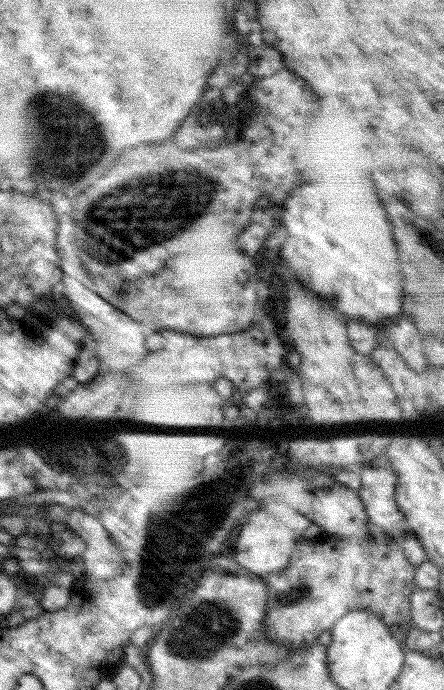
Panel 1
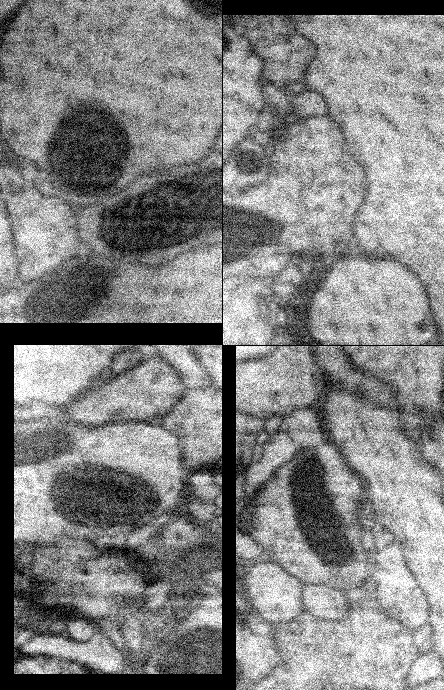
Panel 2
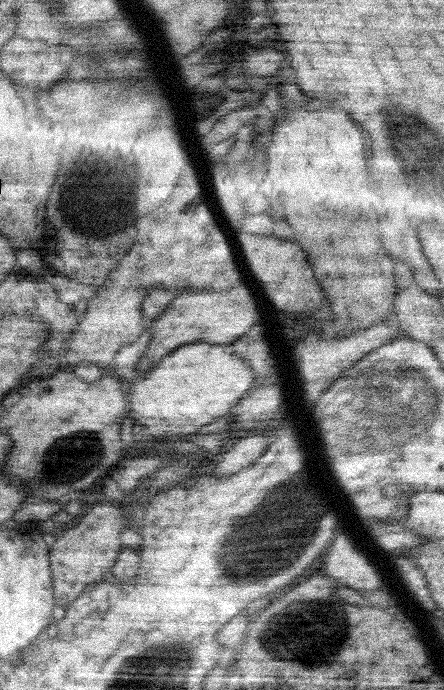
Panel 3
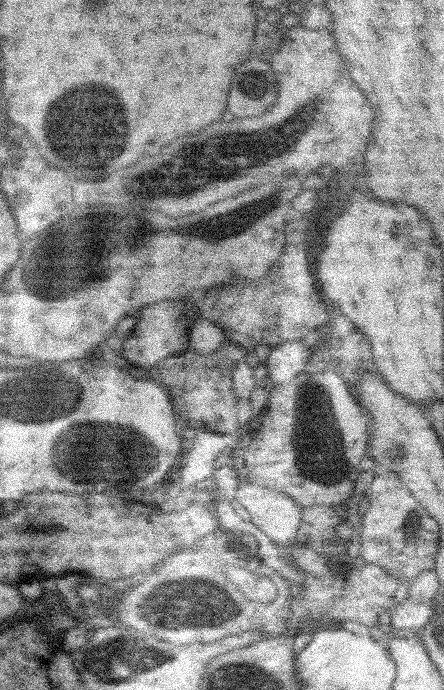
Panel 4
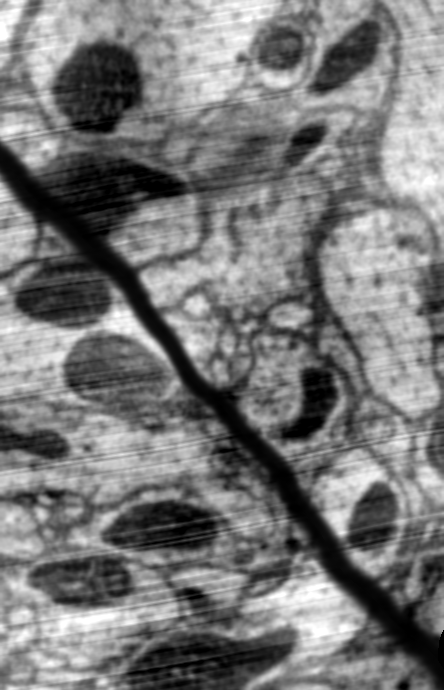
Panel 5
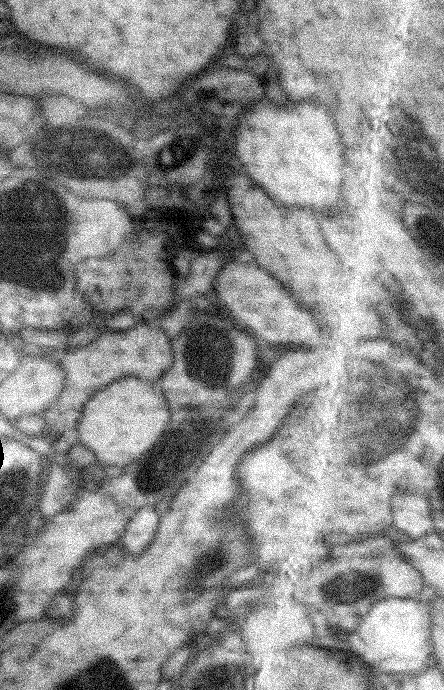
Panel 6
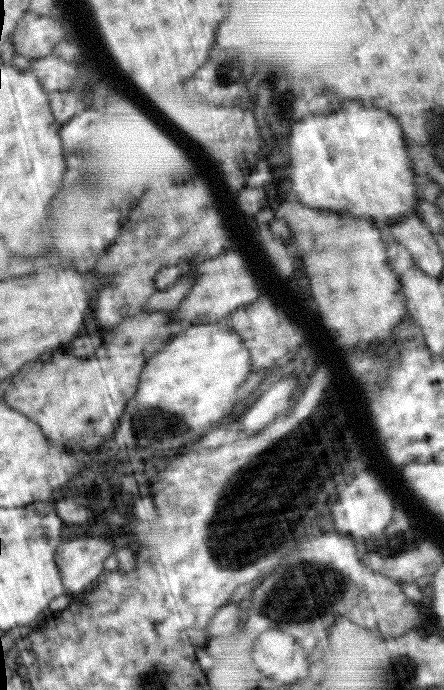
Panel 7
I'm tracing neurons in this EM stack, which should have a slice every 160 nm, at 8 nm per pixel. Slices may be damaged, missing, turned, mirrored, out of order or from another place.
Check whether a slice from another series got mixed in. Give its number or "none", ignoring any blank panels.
none

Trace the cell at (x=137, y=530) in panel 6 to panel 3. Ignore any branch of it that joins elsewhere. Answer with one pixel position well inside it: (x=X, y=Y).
(x=245, y=451)

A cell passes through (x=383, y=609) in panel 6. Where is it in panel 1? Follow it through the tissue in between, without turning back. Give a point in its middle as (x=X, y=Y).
(x=363, y=658)

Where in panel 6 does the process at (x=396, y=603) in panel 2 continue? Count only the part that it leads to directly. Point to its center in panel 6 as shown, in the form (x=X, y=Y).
(x=411, y=514)

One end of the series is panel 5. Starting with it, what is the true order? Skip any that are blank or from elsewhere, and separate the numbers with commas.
5, 4, 2, 1, 7, 3, 6

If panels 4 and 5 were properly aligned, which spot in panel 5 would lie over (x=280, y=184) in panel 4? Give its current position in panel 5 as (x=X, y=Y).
(x=285, y=154)

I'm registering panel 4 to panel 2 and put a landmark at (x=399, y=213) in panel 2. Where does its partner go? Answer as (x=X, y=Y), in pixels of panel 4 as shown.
(x=397, y=132)

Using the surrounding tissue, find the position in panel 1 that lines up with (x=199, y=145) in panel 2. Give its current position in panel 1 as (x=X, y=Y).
(x=171, y=138)

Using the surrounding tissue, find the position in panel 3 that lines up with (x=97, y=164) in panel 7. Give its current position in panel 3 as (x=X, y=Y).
(x=107, y=181)

